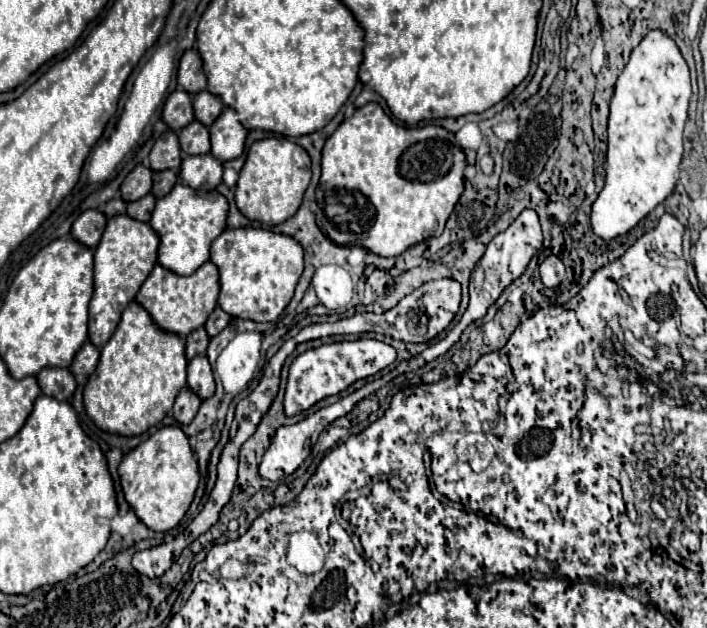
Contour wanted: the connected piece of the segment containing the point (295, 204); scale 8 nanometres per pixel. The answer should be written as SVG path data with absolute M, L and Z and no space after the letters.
M269 137L255 141L249 151L243 169L239 171L235 187L237 209L249 219L261 225L279 225L297 213L303 193L311 181L311 159L303 147L287 137Z

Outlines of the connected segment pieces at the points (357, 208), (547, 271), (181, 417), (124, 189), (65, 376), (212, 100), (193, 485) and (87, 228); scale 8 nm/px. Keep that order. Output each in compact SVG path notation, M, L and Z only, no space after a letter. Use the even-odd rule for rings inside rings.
M367 103L363 105L361 109L357 109L353 113L351 119L343 121L335 133L325 141L325 147L323 147L323 153L321 153L321 181L319 181L319 187L315 191L317 195L317 205L319 209L315 211L315 217L317 217L317 225L319 229L337 245L347 245L347 247L363 247L375 255L381 255L381 257L397 257L401 255L405 249L409 249L411 245L415 243L421 243L429 237L439 237L443 233L443 227L455 207L455 203L459 201L461 193L463 193L463 169L465 169L467 161L465 161L465 155L461 151L461 147L457 145L455 141L455 135L449 133L447 129L443 127L437 127L437 125L423 125L423 127L407 127L407 125L401 125L401 123L393 123L385 111L381 109L381 105L377 103ZM343 189L351 191L351 193L361 193L361 195L343 195Z
M551 255L547 257L541 265L539 265L539 271L541 271L541 281L545 287L557 287L563 279L565 279L565 265L559 257Z
M185 387L185 389L181 389L181 393L179 393L177 399L175 399L173 417L175 417L181 425L189 425L189 423L193 421L195 413L199 411L199 405L201 405L201 399Z
M137 165L127 177L125 181L121 183L121 199L125 203L131 203L131 201L137 201L141 199L143 195L147 195L153 187L153 179L151 179L151 169L149 167L143 167L143 165Z
M41 369L37 375L37 383L43 395L51 395L59 401L67 401L75 391L75 379L69 369Z
M201 91L193 95L193 115L199 123L209 127L219 117L221 111L223 111L223 103L209 91Z
M161 427L147 441L129 451L119 465L119 481L125 501L141 523L151 531L173 529L189 509L199 485L197 459L181 427Z
M97 209L83 211L83 213L75 219L75 223L73 223L73 227L71 227L71 235L73 235L75 241L83 243L85 247L95 249L95 247L99 245L101 235L103 235L105 223L107 223L107 219L105 219L105 215L103 215L101 211L97 211Z

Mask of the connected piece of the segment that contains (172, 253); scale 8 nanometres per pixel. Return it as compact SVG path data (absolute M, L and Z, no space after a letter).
M177 183L165 197L157 199L155 211L151 213L151 229L159 235L159 249L157 249L157 263L167 267L175 275L191 275L195 273L205 261L209 261L209 247L213 239L217 239L227 219L227 199L217 191L195 191Z

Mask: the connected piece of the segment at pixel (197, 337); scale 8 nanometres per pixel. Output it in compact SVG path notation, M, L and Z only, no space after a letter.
M195 329L193 333L189 333L185 337L185 357L187 359L193 359L197 355L203 355L205 349L207 349L207 343L209 343L209 337L205 333L205 329Z

